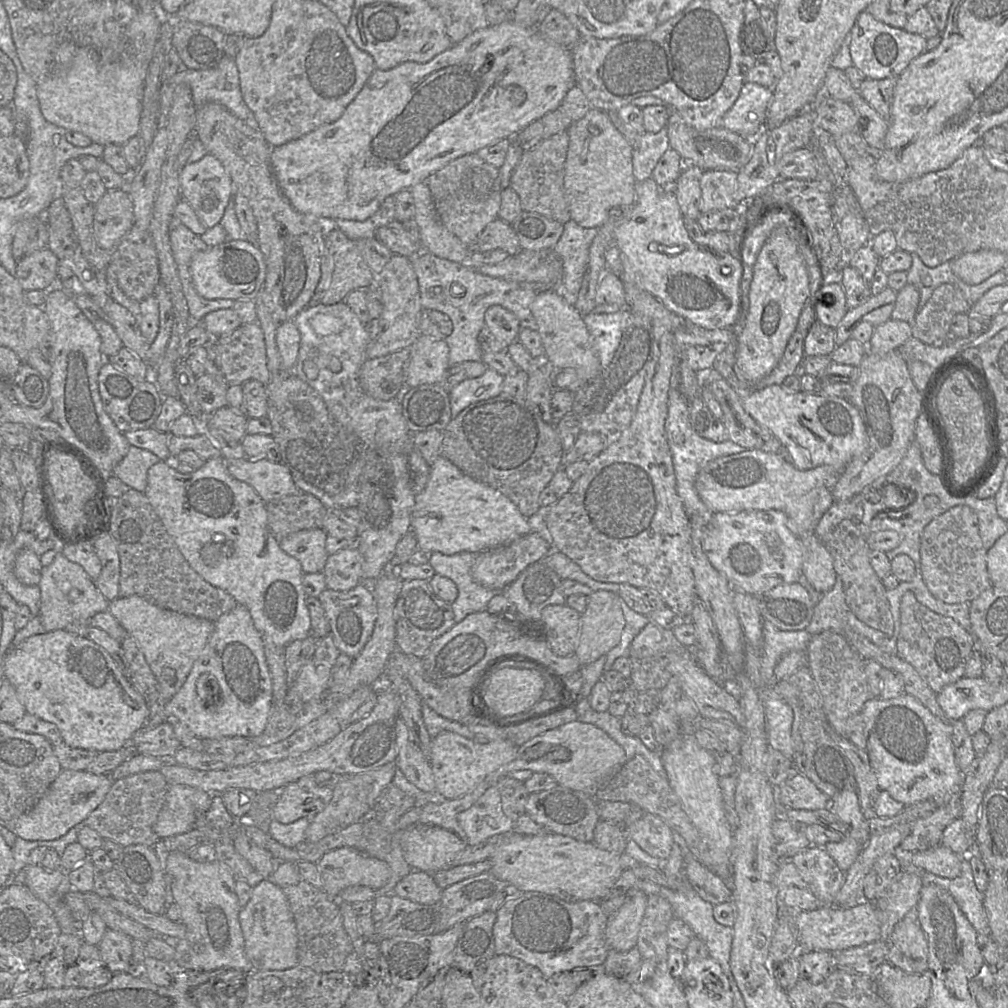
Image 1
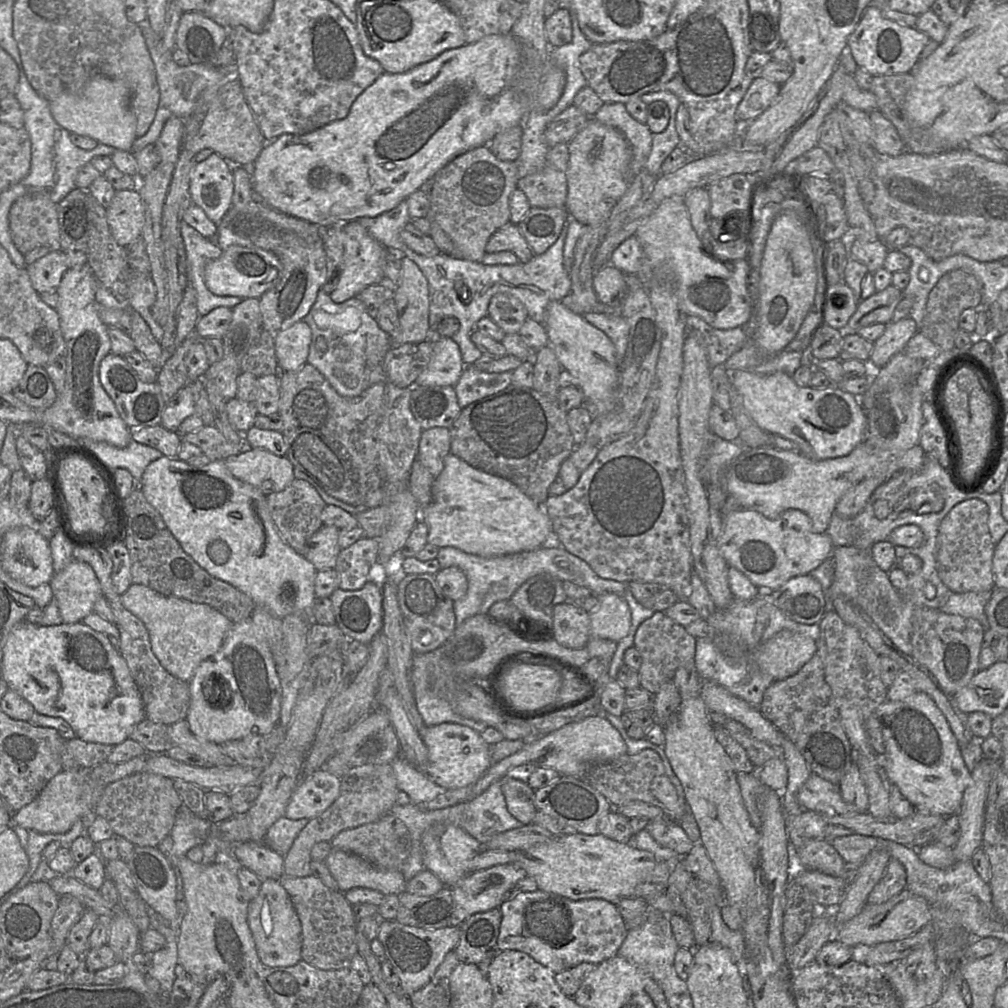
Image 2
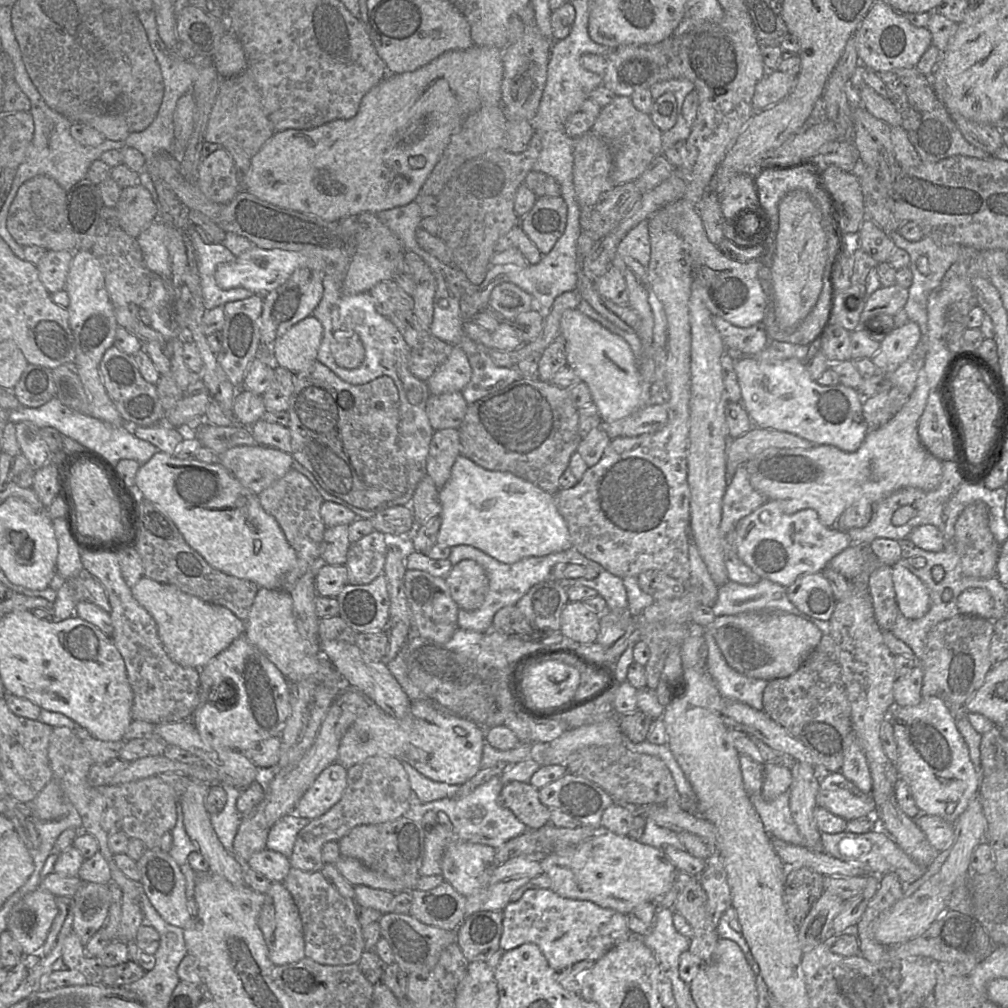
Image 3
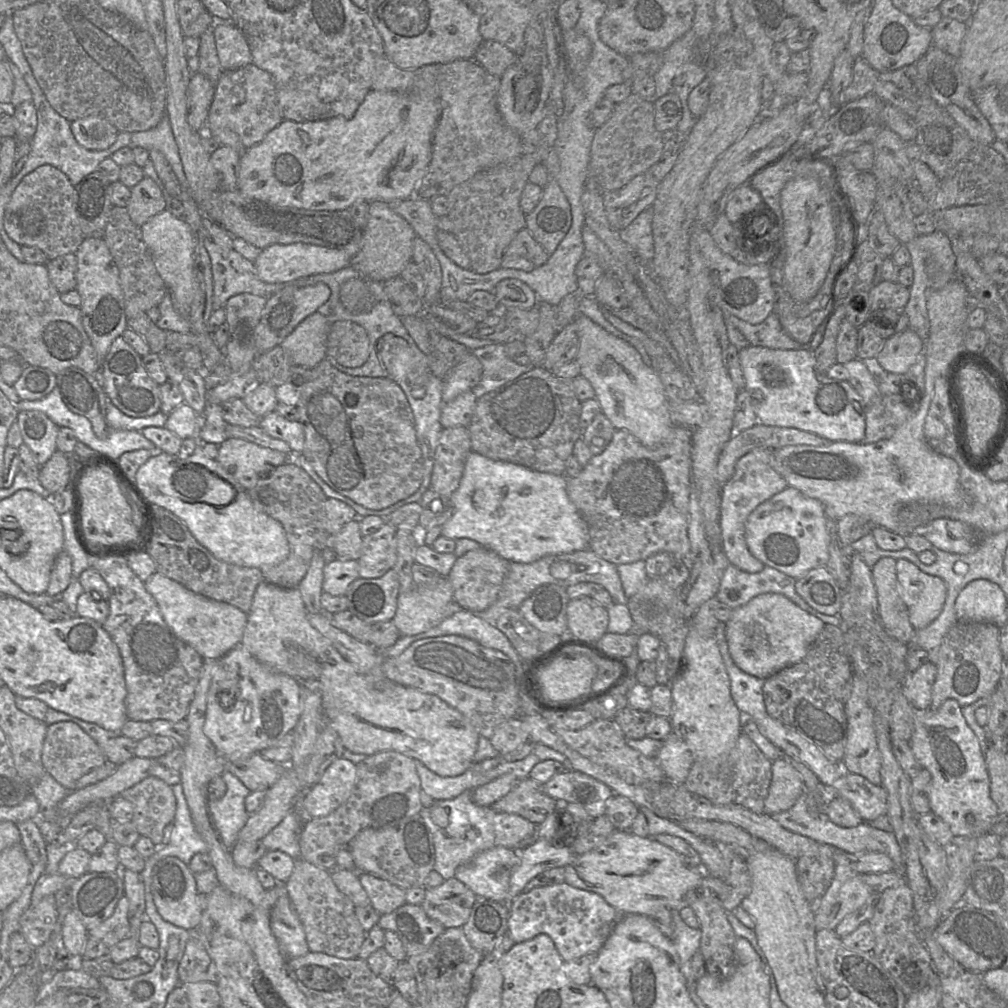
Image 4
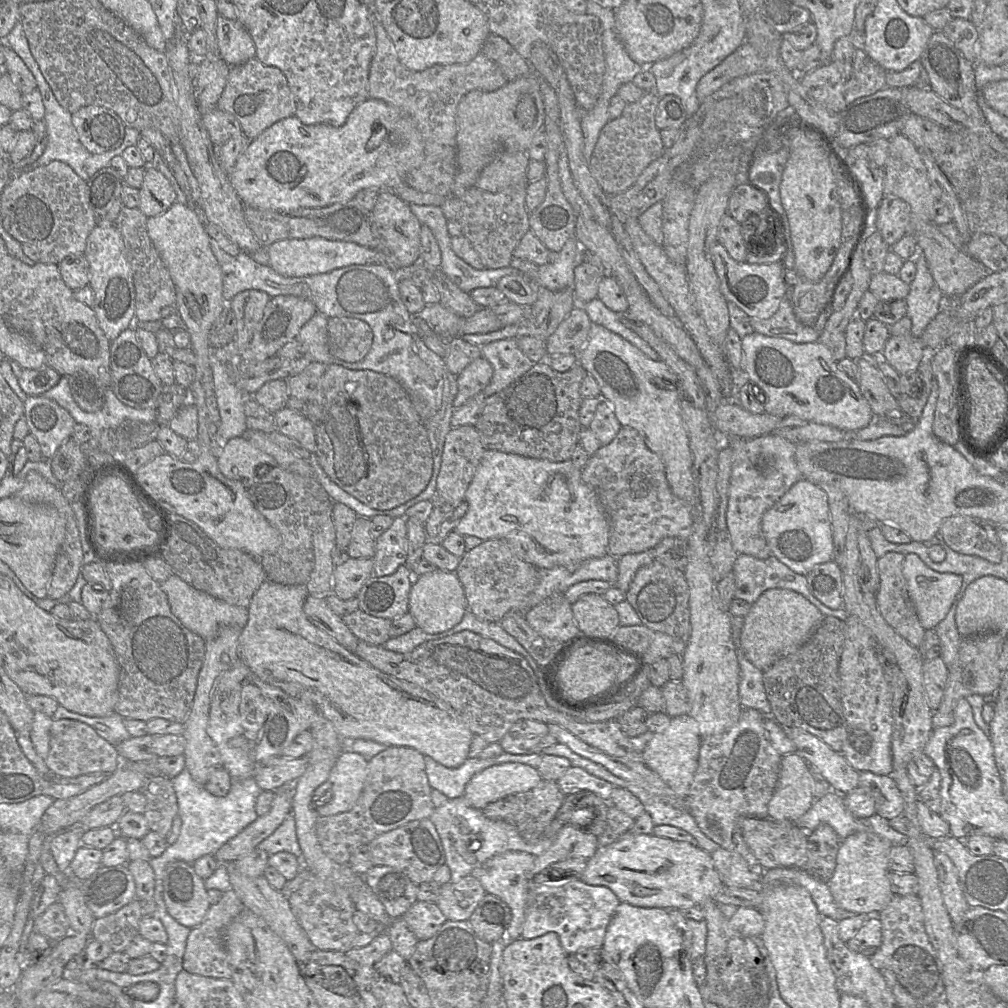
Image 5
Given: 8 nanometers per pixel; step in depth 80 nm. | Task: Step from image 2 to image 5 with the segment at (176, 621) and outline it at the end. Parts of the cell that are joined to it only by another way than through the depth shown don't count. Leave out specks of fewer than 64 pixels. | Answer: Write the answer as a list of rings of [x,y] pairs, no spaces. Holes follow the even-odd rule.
[[[176,575],[170,576],[160,585],[168,598],[172,613],[186,628],[206,641],[215,637],[221,627],[232,626],[243,629],[248,622],[247,608],[221,601],[206,592],[194,588]]]

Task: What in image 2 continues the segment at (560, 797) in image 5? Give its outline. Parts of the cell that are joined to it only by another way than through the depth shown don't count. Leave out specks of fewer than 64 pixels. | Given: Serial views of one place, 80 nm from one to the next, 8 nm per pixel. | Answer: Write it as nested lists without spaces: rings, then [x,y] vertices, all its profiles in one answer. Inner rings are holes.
[[[503,776],[501,789],[509,813],[523,825],[532,824],[537,810],[534,805],[534,792],[527,783]]]

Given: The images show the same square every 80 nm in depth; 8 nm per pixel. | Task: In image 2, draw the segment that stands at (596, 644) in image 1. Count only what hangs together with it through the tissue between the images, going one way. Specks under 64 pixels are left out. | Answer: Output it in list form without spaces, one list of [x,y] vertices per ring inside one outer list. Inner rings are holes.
[[[613,593],[596,596],[598,604],[589,612],[591,638],[620,641],[628,634],[631,624],[626,601]]]

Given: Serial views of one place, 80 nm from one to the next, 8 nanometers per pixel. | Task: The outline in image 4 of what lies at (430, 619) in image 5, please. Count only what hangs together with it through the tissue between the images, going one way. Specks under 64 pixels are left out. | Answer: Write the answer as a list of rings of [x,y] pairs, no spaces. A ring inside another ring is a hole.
[[[446,577],[431,585],[414,586],[399,594],[397,611],[392,619],[401,637],[426,632],[439,625],[443,620],[462,609],[454,600],[453,588]]]

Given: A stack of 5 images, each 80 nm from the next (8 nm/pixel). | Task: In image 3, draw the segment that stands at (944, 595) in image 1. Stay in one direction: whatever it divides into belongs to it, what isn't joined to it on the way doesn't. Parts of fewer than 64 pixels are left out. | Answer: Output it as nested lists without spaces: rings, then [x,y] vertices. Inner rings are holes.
[[[976,501],[964,508],[954,525],[954,534],[951,541],[954,551],[959,557],[961,573],[966,577],[987,579],[996,575],[1000,545],[989,529],[988,516],[987,505],[982,501]]]

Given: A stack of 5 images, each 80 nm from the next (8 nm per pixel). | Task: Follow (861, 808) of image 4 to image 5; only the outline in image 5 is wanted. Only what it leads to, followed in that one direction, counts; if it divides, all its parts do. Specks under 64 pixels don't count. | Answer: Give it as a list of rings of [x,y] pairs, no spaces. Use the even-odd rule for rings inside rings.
[[[860,772],[859,788],[867,788],[875,798],[875,813],[889,820],[904,812],[904,799],[895,781],[890,775],[877,775]]]

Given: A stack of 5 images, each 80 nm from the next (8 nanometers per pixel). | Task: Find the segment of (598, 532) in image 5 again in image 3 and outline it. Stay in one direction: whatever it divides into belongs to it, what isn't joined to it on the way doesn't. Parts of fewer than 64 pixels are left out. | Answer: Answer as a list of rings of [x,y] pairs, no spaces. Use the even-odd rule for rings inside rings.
[[[459,455],[449,480],[439,489],[439,499],[442,511],[437,542],[443,546],[469,545],[508,564],[572,548],[554,494],[512,473],[487,470]]]

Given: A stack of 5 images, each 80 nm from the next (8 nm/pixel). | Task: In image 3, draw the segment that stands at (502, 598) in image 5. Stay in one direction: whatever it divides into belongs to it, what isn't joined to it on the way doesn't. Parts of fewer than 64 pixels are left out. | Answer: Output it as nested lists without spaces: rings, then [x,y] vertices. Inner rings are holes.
[[[458,562],[444,579],[459,608],[475,610],[481,606],[488,591],[488,577],[477,562]]]

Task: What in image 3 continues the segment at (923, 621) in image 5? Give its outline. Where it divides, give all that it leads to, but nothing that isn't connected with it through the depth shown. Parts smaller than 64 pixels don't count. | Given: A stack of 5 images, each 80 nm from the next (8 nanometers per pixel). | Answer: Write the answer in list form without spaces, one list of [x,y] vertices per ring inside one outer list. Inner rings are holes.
[[[898,563],[892,567],[892,581],[901,613],[908,619],[924,617],[930,608],[930,595],[924,583]]]

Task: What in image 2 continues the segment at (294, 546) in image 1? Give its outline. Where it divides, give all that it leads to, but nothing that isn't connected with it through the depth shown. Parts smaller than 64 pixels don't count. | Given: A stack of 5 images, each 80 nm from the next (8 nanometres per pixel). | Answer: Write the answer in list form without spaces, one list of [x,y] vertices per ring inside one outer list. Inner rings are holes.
[[[322,526],[307,542],[307,551],[303,556],[311,562],[317,571],[334,569],[341,551],[338,544],[340,530],[334,526]]]

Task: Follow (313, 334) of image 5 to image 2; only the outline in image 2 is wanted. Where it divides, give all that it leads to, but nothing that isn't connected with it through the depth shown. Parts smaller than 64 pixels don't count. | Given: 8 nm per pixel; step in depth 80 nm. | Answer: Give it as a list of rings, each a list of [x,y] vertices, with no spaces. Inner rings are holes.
[[[298,321],[274,335],[274,350],[278,367],[282,371],[296,371],[307,363],[312,342],[310,327]]]

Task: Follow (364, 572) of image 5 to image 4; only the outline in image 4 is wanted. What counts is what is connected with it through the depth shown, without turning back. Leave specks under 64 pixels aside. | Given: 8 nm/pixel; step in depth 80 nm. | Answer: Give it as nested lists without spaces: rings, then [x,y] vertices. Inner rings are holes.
[[[334,559],[323,570],[323,592],[332,596],[345,596],[349,585],[359,578],[357,560]]]

